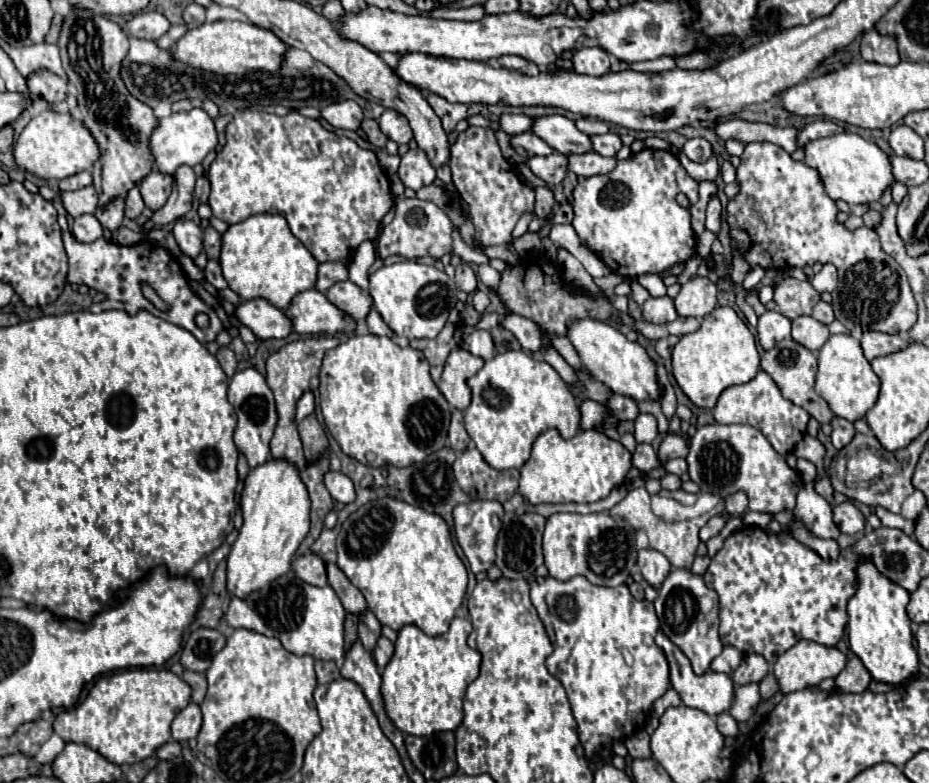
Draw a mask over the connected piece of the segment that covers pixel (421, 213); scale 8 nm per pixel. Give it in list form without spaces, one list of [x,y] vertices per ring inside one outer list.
[[[399,199],[395,205],[395,217],[389,225],[385,225],[377,237],[377,253],[381,259],[387,259],[391,255],[403,255],[407,259],[425,257],[431,255],[435,259],[441,259],[443,255],[451,253],[453,245],[453,225],[449,217],[431,201],[421,199]]]

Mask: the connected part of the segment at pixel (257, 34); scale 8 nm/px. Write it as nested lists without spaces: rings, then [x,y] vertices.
[[[213,21],[199,27],[191,27],[175,45],[173,57],[195,69],[219,73],[219,75],[241,75],[247,71],[277,71],[283,65],[289,45],[283,43],[273,31],[243,21]]]

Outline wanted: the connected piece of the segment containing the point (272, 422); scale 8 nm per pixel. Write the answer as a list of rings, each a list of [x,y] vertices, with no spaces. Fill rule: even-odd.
[[[255,369],[237,371],[229,385],[229,401],[237,413],[237,429],[235,429],[235,445],[239,453],[245,455],[249,467],[263,465],[271,453],[269,453],[269,441],[273,437],[275,425],[277,425],[277,409],[273,393],[261,373]]]

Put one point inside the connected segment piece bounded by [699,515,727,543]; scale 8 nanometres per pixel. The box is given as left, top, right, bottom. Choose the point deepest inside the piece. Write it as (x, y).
(715, 524)

